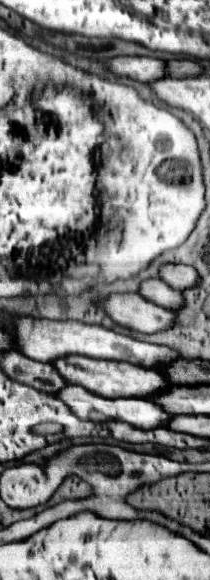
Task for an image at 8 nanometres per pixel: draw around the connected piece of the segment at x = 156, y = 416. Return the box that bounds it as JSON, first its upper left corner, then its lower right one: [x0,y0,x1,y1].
[56,384,170,428]

